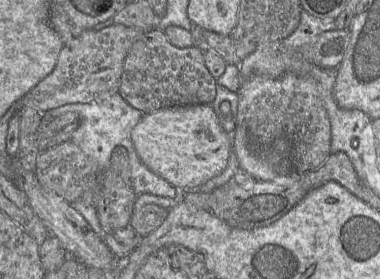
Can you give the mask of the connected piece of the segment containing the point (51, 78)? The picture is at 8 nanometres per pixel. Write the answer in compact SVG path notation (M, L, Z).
M114 24L102 30L85 30L65 44L54 70L24 97L22 107L29 106L45 113L74 103L96 103L119 92L126 56L136 40L146 33L140 28Z

